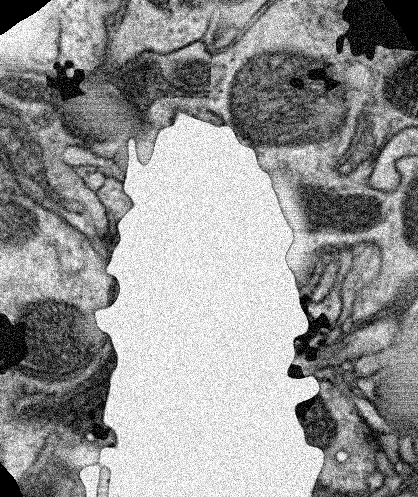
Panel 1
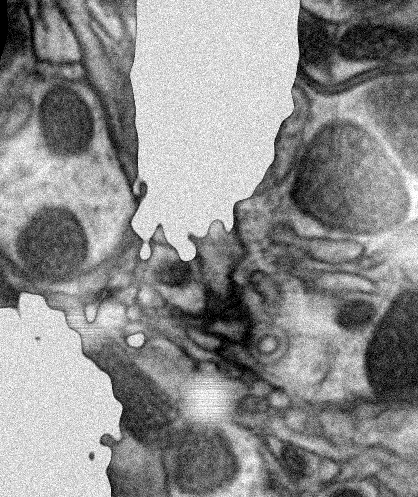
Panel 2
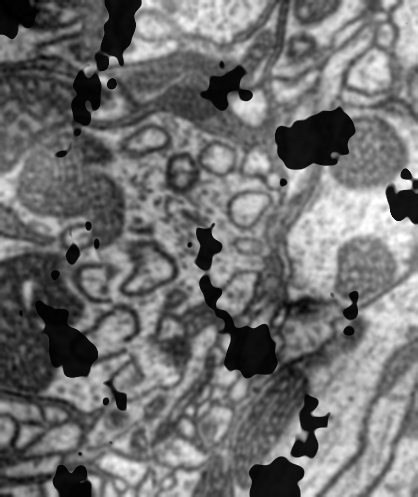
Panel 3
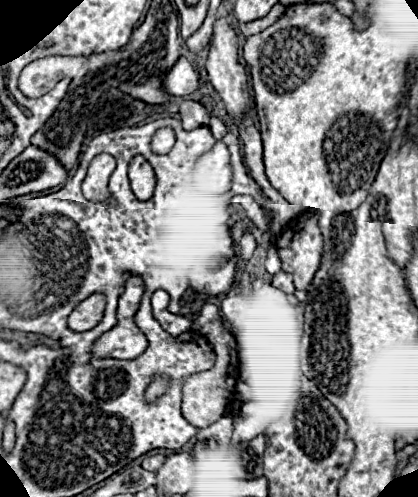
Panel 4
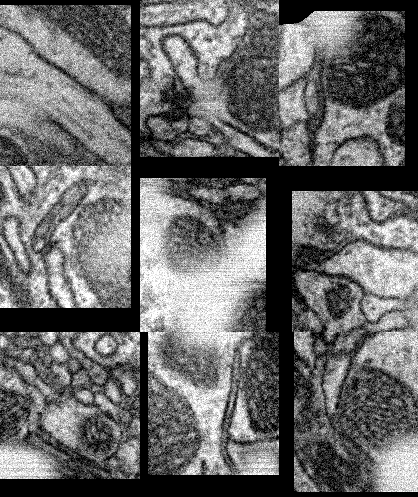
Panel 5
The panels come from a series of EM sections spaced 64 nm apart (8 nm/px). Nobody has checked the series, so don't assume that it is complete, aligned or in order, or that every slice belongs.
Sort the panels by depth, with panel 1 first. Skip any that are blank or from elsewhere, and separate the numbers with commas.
1, 5, 2, 4, 3

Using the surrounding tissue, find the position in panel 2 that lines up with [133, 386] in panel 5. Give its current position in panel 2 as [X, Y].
[217, 323]

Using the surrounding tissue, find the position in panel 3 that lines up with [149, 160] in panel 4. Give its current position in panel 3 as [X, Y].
[198, 165]

